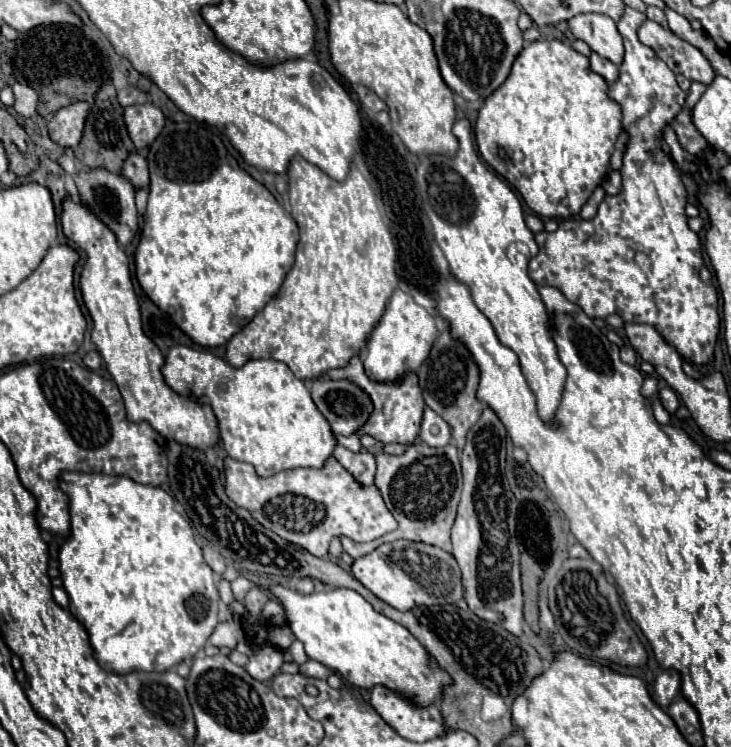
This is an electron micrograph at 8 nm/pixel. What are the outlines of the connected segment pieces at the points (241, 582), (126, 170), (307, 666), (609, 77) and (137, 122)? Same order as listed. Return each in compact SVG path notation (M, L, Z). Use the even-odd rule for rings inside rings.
M239 576L237 580L233 580L233 582L231 582L231 588L233 588L235 600L239 600L239 602L243 604L245 594L247 594L251 588L257 588L257 584L255 584L255 582L251 582L251 580L247 580L247 578L243 578L243 576Z
M131 154L123 164L123 176L131 182L131 186L137 190L149 186L149 170L147 162L139 154Z
M307 660L305 664L301 664L301 666L299 666L299 672L301 672L303 676L311 676L311 678L327 680L327 672L329 672L329 670L327 670L323 664L315 662L315 660Z
M591 52L589 58L591 58L591 70L593 70L593 72L601 74L609 84L611 84L613 80L617 80L617 70L619 70L619 68L617 68L611 60L599 56L597 52Z
M141 104L141 106L129 106L125 108L125 124L129 130L129 136L137 150L143 150L153 144L157 134L165 126L163 112L153 104Z

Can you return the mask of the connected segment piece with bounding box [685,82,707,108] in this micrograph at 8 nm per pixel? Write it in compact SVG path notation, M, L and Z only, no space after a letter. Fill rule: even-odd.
M693 82L691 84L691 88L689 88L689 92L687 92L687 100L685 100L685 106L689 106L689 108L693 108L695 106L695 102L701 98L701 94L705 92L705 84L699 84L699 82Z

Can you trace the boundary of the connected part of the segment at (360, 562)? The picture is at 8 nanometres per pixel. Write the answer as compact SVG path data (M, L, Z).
M397 540L383 544L371 554L357 558L351 568L351 574L377 598L397 608L399 612L407 612L417 606L455 604L463 598L461 570L455 558L441 548L423 542Z

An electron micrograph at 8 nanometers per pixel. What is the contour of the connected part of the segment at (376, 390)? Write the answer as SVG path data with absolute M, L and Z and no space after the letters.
M355 356L347 368L341 370L331 370L327 372L327 376L331 378L349 378L353 382L357 382L363 390L367 390L373 398L375 410L373 410L373 418L359 430L359 434L371 434L375 440L387 444L387 442L395 442L395 444L413 444L419 436L419 426L421 426L421 418L423 418L423 410L425 410L425 402L421 396L421 388L417 384L417 376L415 374L407 374L397 386L381 386L377 382L369 382L369 378L365 378L363 372L363 362L359 360L359 356Z

